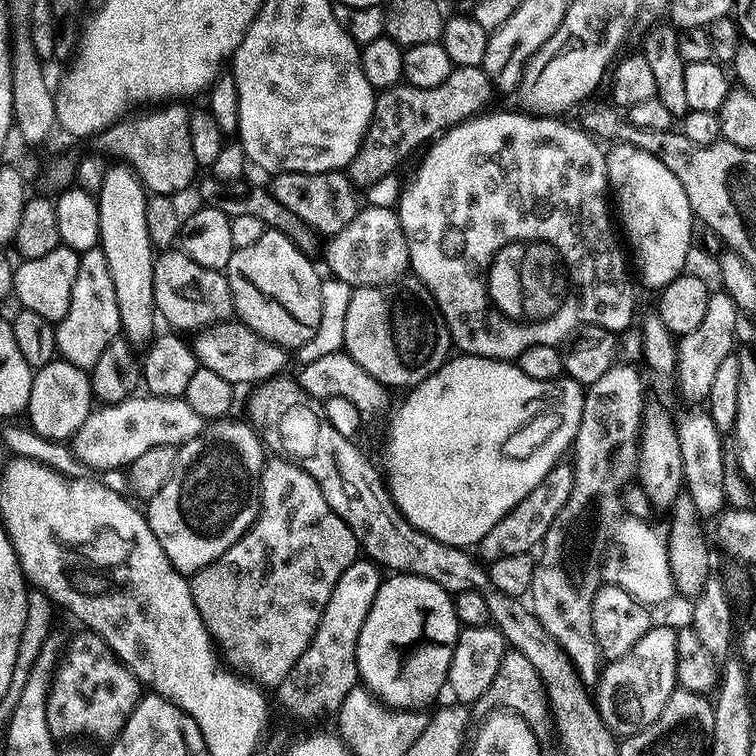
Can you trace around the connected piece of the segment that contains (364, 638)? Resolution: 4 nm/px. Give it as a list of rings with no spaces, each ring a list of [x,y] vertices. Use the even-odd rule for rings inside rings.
[[[389,575],[381,583],[378,594],[370,606],[370,614],[362,626],[362,634],[358,634],[356,670],[363,687],[380,703],[395,710],[427,709],[427,704],[440,691],[445,691],[450,662],[461,627],[460,621],[456,618],[453,597],[446,590],[442,590],[442,586],[421,576]]]

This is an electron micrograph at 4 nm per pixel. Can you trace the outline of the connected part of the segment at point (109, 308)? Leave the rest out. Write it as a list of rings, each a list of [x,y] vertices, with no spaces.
[[[99,246],[91,248],[88,252],[80,253],[78,262],[78,278],[74,278],[74,290],[70,294],[70,310],[66,310],[66,318],[56,324],[56,350],[66,362],[85,370],[91,370],[98,358],[110,346],[110,342],[121,335],[120,311],[118,298],[114,290],[114,278],[110,278],[110,266],[106,266],[106,254]]]

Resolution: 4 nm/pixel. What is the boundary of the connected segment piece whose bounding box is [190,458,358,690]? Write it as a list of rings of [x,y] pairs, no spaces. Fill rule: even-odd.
[[[269,459],[260,477],[260,512],[256,521],[226,554],[190,576],[194,606],[198,606],[198,614],[223,663],[253,685],[275,689],[290,674],[294,662],[302,658],[306,646],[310,646],[338,578],[357,558],[355,534],[330,510],[322,490],[318,490],[318,482],[288,460]]]

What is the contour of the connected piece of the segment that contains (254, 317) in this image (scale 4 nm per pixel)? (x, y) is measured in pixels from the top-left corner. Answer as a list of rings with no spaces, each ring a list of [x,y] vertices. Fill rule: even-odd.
[[[269,226],[265,227],[262,238],[256,239],[252,245],[235,249],[226,275],[239,323],[285,350],[310,343],[324,316],[320,276],[311,262],[310,256],[290,237]]]

